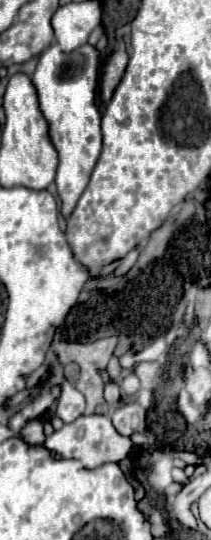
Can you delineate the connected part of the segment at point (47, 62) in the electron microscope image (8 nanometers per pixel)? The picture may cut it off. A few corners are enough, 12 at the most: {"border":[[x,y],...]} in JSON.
{"border":[[42,52],[32,82],[70,216],[102,150],[100,52]]}

